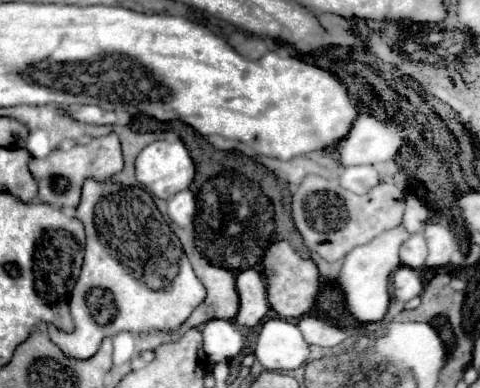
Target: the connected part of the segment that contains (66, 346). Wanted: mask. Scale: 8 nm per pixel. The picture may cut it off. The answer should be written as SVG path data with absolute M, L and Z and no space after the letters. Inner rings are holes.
M85 179L75 217L85 225L87 235L81 273L69 299L75 331L63 333L55 325L47 325L51 341L67 357L89 359L105 337L119 331L177 329L203 303L203 283L193 273L181 241L169 229L145 189ZM111 297L115 305L111 305Z

